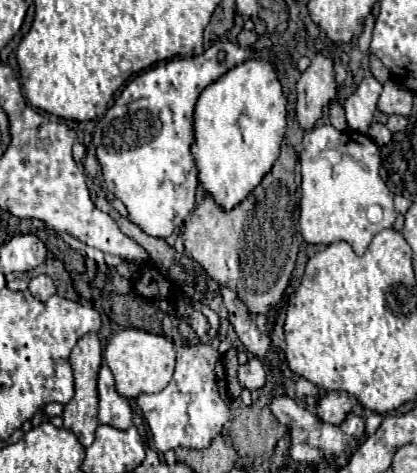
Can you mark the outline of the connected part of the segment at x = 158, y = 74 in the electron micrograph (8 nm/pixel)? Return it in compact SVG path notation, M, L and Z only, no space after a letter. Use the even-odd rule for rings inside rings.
M218 41L210 49L206 49L202 55L162 61L162 63L150 67L150 71L146 69L140 75L136 75L124 87L124 91L120 93L116 103L96 123L92 143L96 145L96 157L102 167L104 181L106 181L106 185L112 187L112 193L126 205L128 219L134 225L138 225L146 235L162 237L162 239L170 237L176 229L180 229L184 219L194 209L196 187L198 187L198 169L196 169L196 159L192 155L196 99L206 85L210 85L220 75L224 75L230 67L242 63L248 57L252 57L250 51L244 51L242 47L238 47L230 41ZM220 51L226 51L224 61L218 61Z

